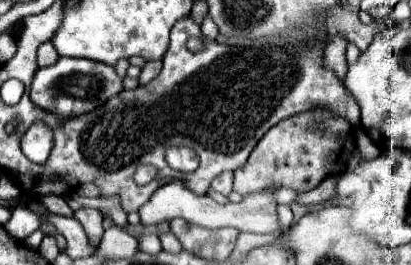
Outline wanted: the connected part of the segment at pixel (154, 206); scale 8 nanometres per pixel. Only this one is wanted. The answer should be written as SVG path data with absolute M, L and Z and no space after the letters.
M171 181L167 185L159 187L151 195L151 199L139 209L139 215L141 215L143 225L153 225L153 223L171 221L175 217L183 217L185 221L195 223L199 227L207 227L207 229L235 227L235 229L247 231L247 233L273 233L279 227L277 211L275 211L277 203L273 201L273 191L275 189L269 189L269 191L263 191L263 193L257 193L257 195L247 195L241 203L219 205L209 195L195 195L181 181Z

